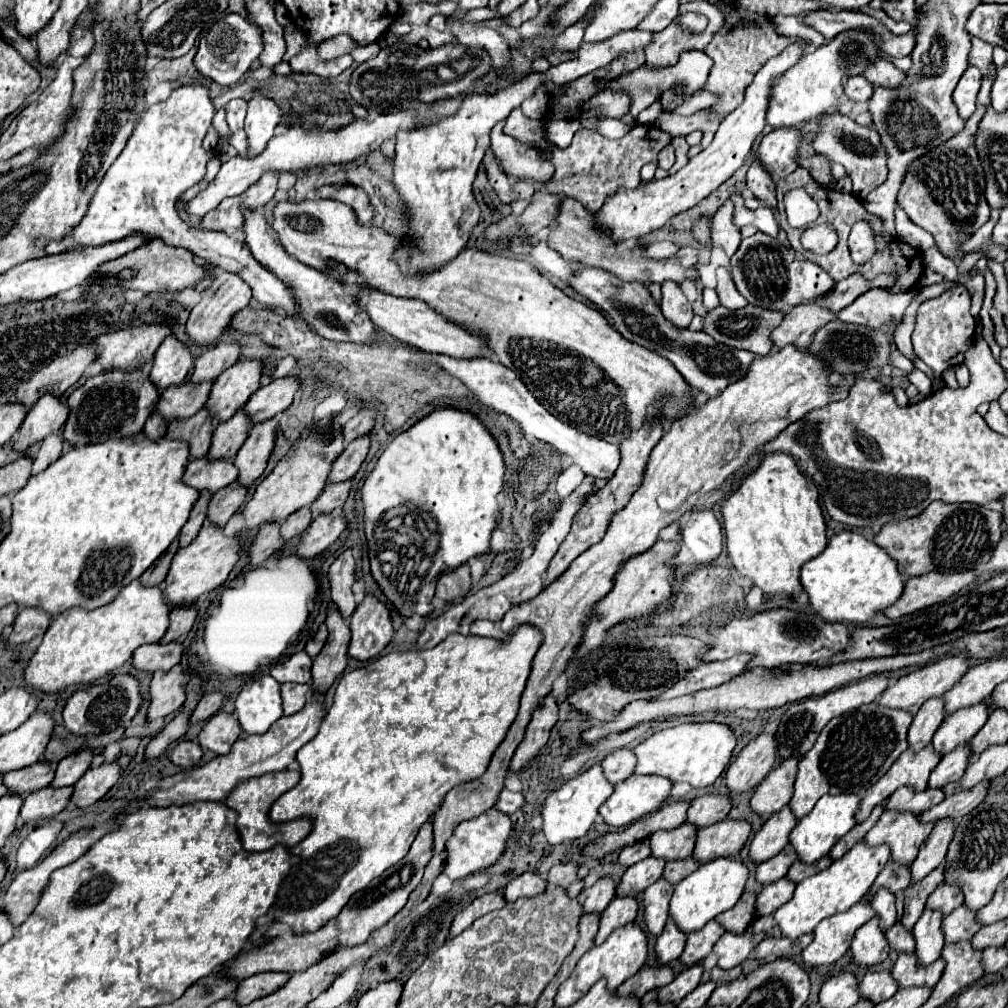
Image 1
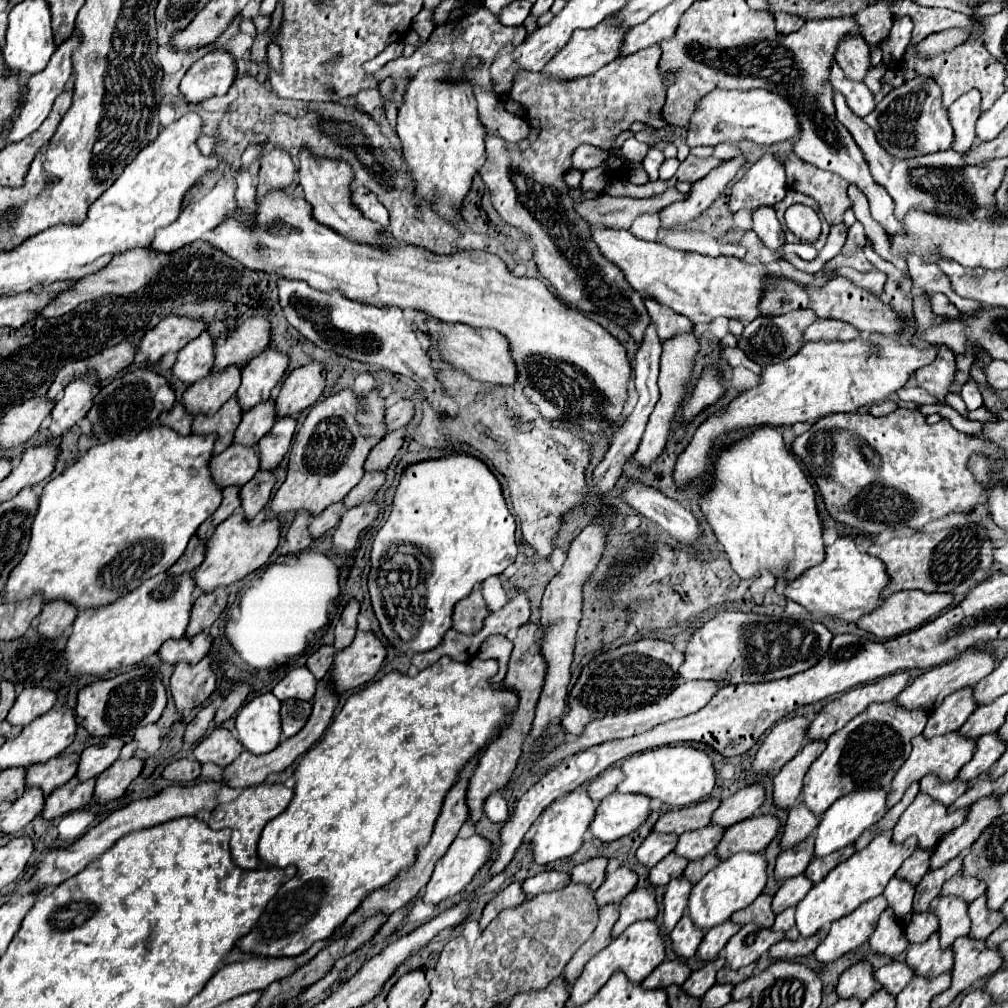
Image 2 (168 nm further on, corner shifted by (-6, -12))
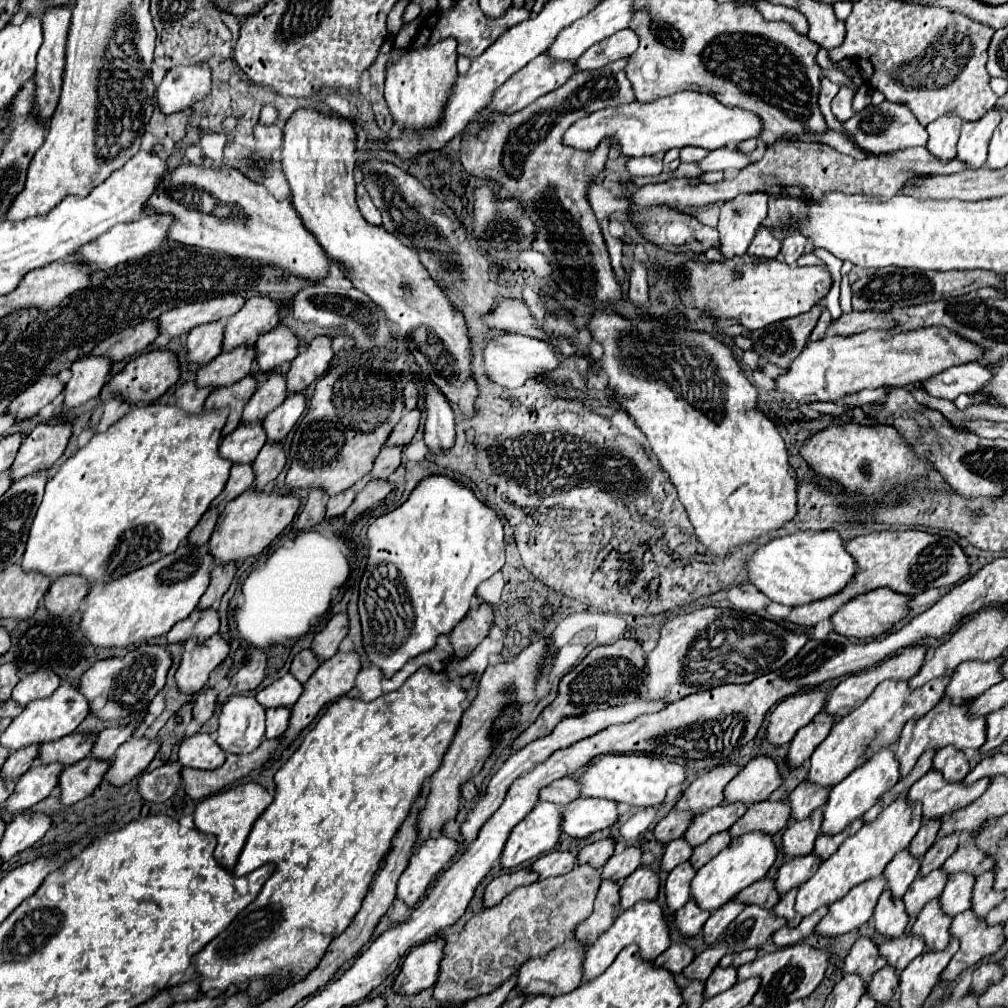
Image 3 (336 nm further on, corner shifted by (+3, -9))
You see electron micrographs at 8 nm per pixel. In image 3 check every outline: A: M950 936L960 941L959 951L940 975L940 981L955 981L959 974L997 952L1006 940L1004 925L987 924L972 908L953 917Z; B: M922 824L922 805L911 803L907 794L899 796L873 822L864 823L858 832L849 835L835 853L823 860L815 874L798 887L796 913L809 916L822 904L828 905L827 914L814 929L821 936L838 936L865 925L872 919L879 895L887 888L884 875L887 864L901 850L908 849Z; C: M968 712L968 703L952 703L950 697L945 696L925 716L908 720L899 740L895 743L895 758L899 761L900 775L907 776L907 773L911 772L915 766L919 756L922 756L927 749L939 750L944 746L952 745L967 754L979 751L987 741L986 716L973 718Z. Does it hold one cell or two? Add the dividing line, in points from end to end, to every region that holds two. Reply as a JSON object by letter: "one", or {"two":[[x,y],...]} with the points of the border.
{"A":"one","B":{"two":[[883,875],[879,874],[864,879],[840,899],[828,905]]},"C":"one"}

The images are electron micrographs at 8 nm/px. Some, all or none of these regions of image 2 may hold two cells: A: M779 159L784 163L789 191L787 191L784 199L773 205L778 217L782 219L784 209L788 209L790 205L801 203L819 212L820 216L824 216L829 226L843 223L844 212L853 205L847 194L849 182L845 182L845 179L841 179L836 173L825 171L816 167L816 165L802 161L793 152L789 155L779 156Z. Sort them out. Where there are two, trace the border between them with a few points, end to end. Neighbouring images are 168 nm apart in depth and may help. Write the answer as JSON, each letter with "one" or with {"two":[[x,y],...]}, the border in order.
{"A":{"two":[[789,189],[799,190],[811,196],[817,203],[820,212]]}}

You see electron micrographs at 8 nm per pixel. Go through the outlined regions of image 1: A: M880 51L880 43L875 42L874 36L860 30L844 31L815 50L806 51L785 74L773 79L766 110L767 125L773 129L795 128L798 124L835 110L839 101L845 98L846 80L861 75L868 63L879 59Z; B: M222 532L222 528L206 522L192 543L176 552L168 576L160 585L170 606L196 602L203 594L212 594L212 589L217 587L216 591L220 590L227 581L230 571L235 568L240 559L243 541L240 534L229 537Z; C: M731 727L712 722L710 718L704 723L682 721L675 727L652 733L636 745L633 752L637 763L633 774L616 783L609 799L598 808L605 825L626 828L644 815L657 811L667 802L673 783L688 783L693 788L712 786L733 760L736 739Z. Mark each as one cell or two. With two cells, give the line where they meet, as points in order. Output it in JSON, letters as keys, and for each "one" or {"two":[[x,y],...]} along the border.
{"A":"one","B":"one","C":{"two":[[633,774],[658,774],[667,778],[672,783]]}}

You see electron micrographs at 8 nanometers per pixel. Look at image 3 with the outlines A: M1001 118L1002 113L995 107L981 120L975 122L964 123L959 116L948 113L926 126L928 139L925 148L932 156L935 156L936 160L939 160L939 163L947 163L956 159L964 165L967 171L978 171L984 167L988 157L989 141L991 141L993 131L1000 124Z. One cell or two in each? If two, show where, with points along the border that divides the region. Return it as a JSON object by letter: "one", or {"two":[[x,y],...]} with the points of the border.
{"A":{"two":[[964,123],[960,127],[955,147],[956,158]]}}

